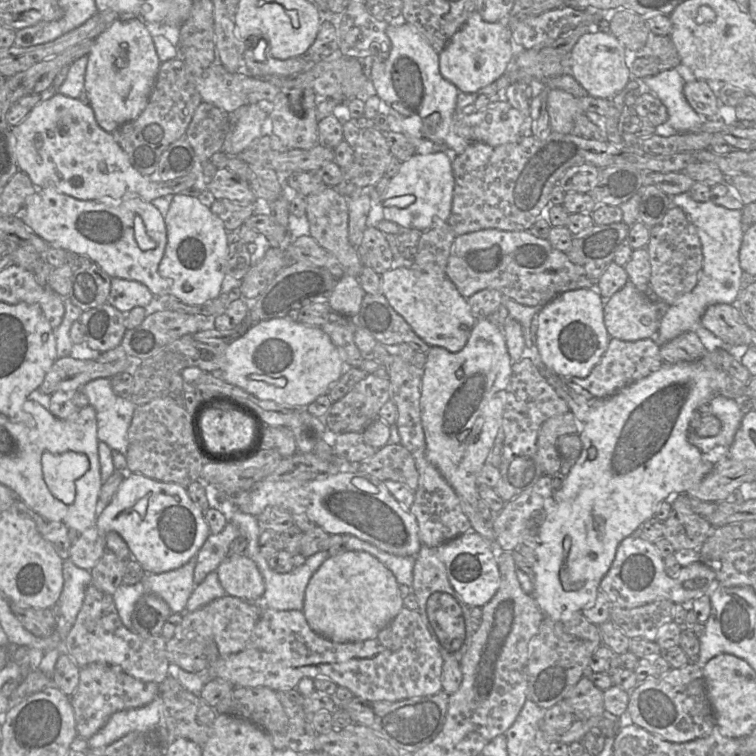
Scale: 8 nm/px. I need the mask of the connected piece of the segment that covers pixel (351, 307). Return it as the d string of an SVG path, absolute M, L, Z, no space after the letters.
M345 273L338 280L328 304L334 312L346 317L354 317L360 310L365 294L358 278Z

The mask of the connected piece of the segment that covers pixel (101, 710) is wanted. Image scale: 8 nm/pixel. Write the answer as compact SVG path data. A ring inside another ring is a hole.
M92 663L80 668L79 684L70 696L77 735L88 740L115 712L143 707L159 695L155 682L144 682L126 674L119 666Z

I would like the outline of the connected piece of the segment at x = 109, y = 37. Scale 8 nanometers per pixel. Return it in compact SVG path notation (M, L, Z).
M120 14L120 19L95 39L88 54L85 90L98 125L108 133L143 112L162 63L145 22L136 18L134 14Z

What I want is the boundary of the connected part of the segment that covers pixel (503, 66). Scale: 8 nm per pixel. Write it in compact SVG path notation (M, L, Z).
M474 10L438 55L443 78L461 92L475 93L500 78L513 61L512 34L506 21L486 22Z

